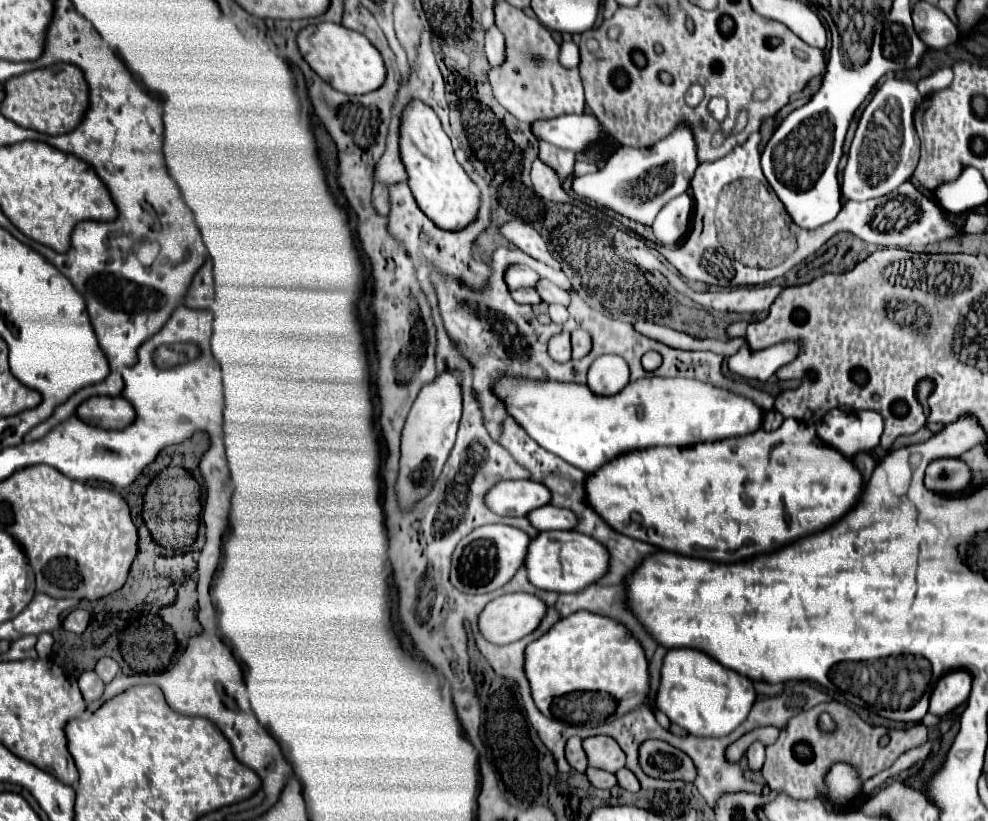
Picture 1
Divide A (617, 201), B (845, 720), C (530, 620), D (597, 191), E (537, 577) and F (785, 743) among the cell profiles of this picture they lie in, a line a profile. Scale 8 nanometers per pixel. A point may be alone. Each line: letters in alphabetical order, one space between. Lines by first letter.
A D
B F
C
E

